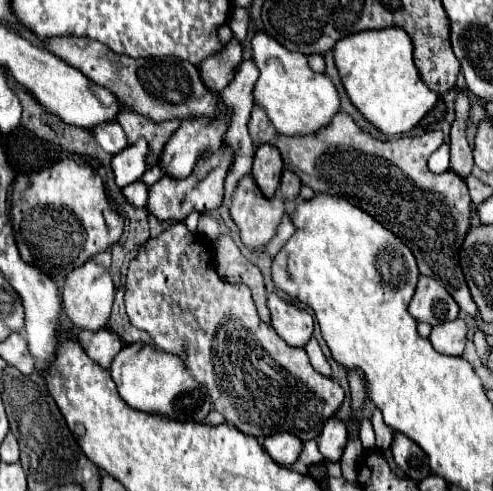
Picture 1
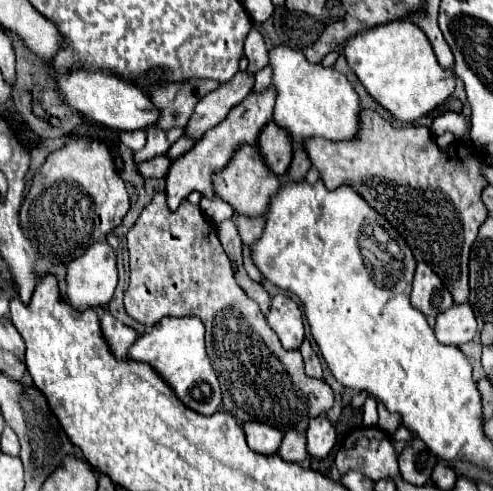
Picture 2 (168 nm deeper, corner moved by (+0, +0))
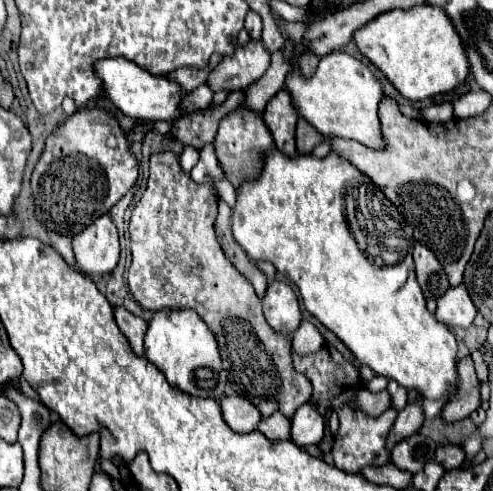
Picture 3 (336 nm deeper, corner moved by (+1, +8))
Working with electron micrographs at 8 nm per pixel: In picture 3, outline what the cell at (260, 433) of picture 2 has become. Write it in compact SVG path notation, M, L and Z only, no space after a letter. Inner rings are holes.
M236 394L222 400L222 414L228 426L238 434L250 434L258 430L258 424L262 420L262 414L252 404L248 404L248 400Z

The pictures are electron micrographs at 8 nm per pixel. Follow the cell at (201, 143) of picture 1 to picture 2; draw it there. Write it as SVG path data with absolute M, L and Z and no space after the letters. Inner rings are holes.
M239 71L229 82L221 84L217 90L203 96L195 112L187 124L187 136L193 136L199 140L207 130L215 128L233 106L237 106L251 90L253 90L255 78L245 71Z

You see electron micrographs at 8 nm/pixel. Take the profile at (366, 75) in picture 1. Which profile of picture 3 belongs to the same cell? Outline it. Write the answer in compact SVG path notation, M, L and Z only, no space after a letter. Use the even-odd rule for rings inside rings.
M424 4L408 10L390 10L354 32L358 50L394 84L410 102L448 92L468 76L468 60L456 30L442 8Z

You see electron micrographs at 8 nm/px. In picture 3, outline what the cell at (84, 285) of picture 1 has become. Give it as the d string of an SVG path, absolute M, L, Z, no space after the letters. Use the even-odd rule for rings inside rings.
M108 214L94 220L72 240L76 266L86 276L108 276L120 258L118 232Z

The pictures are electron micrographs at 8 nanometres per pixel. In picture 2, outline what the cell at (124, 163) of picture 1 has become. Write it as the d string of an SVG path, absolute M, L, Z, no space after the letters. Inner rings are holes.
M157 126L147 128L147 136L149 136L147 146L143 150L135 152L135 162L143 162L147 158L167 152L171 148L171 144L177 142L183 134L185 134L185 128L169 128L169 130L163 130Z

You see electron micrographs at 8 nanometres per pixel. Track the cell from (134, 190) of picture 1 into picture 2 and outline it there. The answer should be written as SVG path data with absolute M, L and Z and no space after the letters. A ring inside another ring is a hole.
M161 154L161 156L155 156L155 158L143 160L139 164L139 172L145 178L163 178L169 172L169 166L171 166L171 158L167 154Z

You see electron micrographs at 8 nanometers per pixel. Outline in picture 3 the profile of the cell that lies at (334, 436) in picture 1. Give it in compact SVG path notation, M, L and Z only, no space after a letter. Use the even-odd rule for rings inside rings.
M304 404L296 410L296 416L292 418L292 442L298 446L310 446L318 444L324 436L324 420L314 408L314 404Z

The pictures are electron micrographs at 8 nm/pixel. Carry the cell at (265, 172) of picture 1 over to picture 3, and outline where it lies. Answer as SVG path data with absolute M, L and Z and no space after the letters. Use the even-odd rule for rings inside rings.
M278 92L268 106L264 108L262 114L276 148L284 154L284 156L294 156L296 148L294 148L294 134L296 134L296 110L292 108L292 100L288 100L288 92Z

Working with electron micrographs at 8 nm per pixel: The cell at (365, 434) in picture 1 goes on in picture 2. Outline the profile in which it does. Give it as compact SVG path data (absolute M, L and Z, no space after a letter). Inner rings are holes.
M367 396L363 404L363 424L365 426L377 424L377 400L373 400L373 396Z

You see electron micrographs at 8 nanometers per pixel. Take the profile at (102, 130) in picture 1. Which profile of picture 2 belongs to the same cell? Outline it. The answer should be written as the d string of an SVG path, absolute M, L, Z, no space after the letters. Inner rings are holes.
M133 130L133 132L123 132L121 134L121 142L127 144L133 150L141 150L145 146L147 140L147 132L145 130Z

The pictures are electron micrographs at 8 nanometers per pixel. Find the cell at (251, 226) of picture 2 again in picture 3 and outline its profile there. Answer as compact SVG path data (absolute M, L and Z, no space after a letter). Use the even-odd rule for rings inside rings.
M224 178L222 182L218 182L218 192L220 192L220 198L230 206L234 208L236 206L236 188Z

